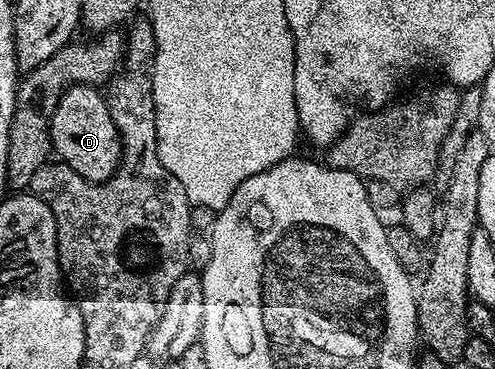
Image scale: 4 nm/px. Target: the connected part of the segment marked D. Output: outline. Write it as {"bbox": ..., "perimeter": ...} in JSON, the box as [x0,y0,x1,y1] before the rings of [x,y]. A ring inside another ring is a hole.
{"bbox":[50,85,120,182],"perimeter":[[[95,85],[69,86],[60,97],[50,120],[50,140],[55,157],[69,166],[87,182],[105,182],[116,175],[120,167],[120,130],[110,116],[108,99]]]}

